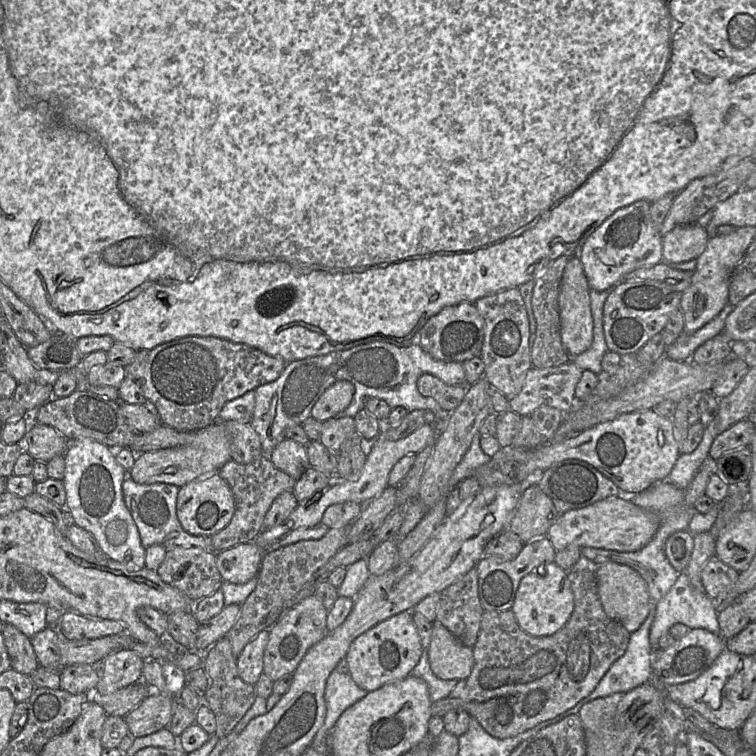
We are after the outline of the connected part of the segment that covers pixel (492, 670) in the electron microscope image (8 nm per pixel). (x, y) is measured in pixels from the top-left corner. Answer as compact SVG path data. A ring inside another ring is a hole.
M588 570L569 571L574 610L564 627L551 636L534 637L524 632L512 610L484 611L476 643L472 647L474 665L466 682L467 697L442 698L431 703L431 714L443 718L450 710L464 710L492 737L505 739L520 734L573 708L597 687L612 664L622 657L630 633L604 611L598 594L596 575Z

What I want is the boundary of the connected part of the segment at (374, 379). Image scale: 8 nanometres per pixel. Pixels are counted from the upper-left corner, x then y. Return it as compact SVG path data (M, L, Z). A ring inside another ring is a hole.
M372 341L350 349L287 362L275 381L255 389L255 408L250 423L260 436L263 455L269 458L277 444L285 439L285 429L301 425L309 418L314 404L324 391L340 380L351 382L355 391L350 405L335 418L354 417L364 409L367 398L376 397L384 400L391 408L401 406L409 412L431 410L437 420L446 419L450 413L445 412L435 399L420 394L417 380L422 374L431 374L448 385L466 385L465 370L461 362L437 360L418 343L398 346L383 341Z

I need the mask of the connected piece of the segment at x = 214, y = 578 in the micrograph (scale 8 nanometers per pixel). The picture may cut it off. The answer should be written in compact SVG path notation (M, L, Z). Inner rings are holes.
M178 546L167 550L156 572L165 583L197 602L218 591L223 583L215 555L199 547Z

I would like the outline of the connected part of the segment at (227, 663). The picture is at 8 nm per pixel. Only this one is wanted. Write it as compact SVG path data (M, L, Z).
M228 636L218 640L203 655L203 668L208 678L208 687L203 696L205 704L214 714L216 721L215 736L218 739L226 737L242 719L254 703L257 694L254 685L241 679L237 670L237 658L233 655Z

